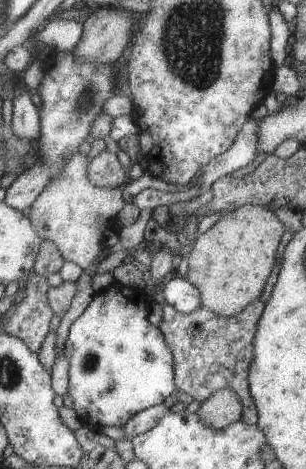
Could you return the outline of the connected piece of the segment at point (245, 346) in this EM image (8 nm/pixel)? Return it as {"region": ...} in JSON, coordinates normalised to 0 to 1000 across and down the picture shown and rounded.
{"region":[[[846,638],[781,674],[732,676],[670,655],[627,670],[598,670],[556,648],[536,652],[539,672],[523,699],[572,753],[585,834],[618,840],[663,864],[719,832],[765,832],[797,861],[797,900],[846,906],[850,883],[820,836],[817,789],[837,763],[830,725],[869,657],[873,646]]]}

